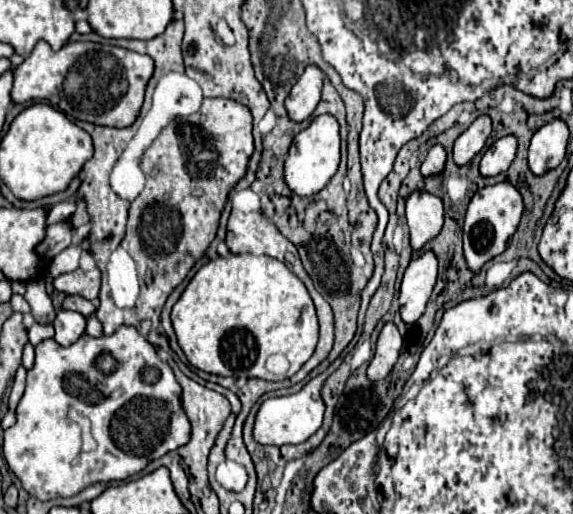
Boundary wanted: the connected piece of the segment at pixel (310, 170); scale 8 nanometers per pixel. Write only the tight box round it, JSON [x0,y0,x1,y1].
[285,115,339,195]

